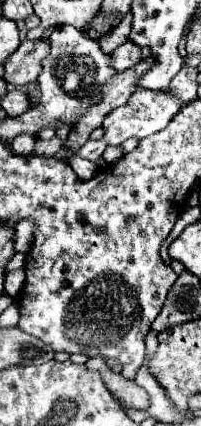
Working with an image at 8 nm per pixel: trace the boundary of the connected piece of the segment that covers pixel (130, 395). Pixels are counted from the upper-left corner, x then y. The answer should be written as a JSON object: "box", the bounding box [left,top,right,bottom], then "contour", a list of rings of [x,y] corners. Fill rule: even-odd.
{"box":[86,358,148,410],"contour":[[[90,358],[86,362],[88,370],[96,370],[100,372],[100,378],[104,382],[104,386],[110,390],[112,396],[116,396],[126,408],[134,408],[134,410],[142,410],[148,408],[148,394],[144,388],[140,388],[136,382],[128,382],[126,378],[122,378],[120,374],[112,372],[106,364],[104,358]]]}

